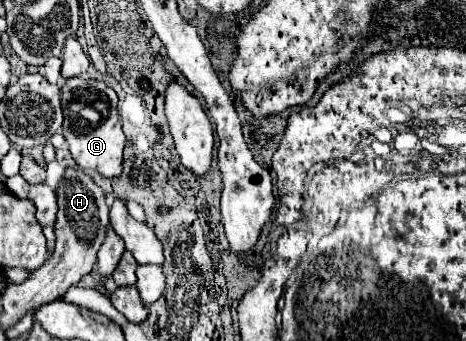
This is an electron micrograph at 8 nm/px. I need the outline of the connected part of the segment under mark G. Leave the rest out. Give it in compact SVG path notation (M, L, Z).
M67 79L61 87L61 103L63 103L63 135L69 143L69 151L79 167L95 169L103 177L121 175L123 163L123 147L125 135L121 129L121 119L117 115L117 93L107 87L103 81L95 79Z

